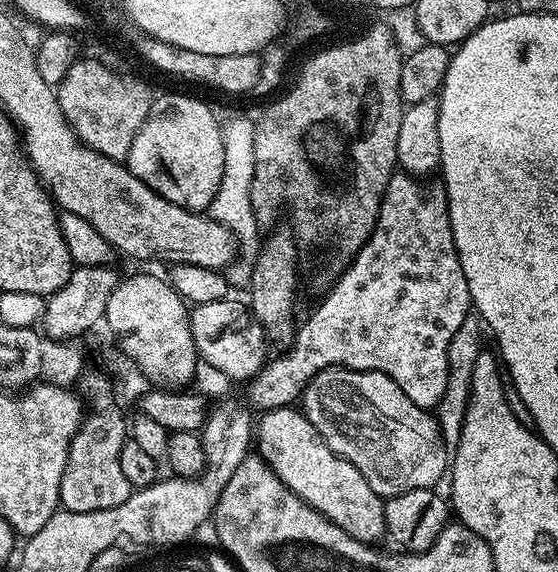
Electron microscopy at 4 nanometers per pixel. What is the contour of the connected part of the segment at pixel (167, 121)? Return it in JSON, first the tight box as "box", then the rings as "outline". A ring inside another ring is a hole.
{"box":[127,96,225,212],"outline":[[[160,96],[131,145],[127,166],[132,175],[167,201],[189,211],[208,212],[225,176],[222,120],[217,120],[201,99]]]}

